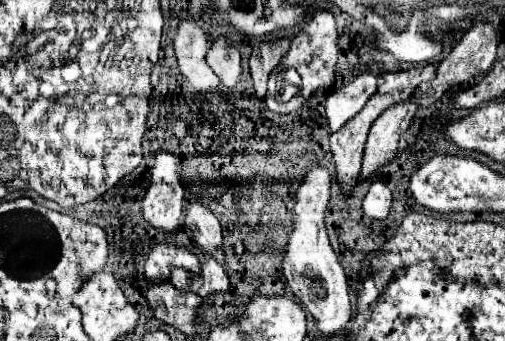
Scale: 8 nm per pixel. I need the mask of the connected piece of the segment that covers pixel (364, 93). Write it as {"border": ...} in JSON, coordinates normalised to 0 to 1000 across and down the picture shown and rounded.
{"border":[[[713,220],[693,243],[677,249],[673,261],[653,261],[646,284],[646,349],[653,390],[669,384],[685,355],[693,355],[741,279],[745,267],[745,226],[741,220]]]}

